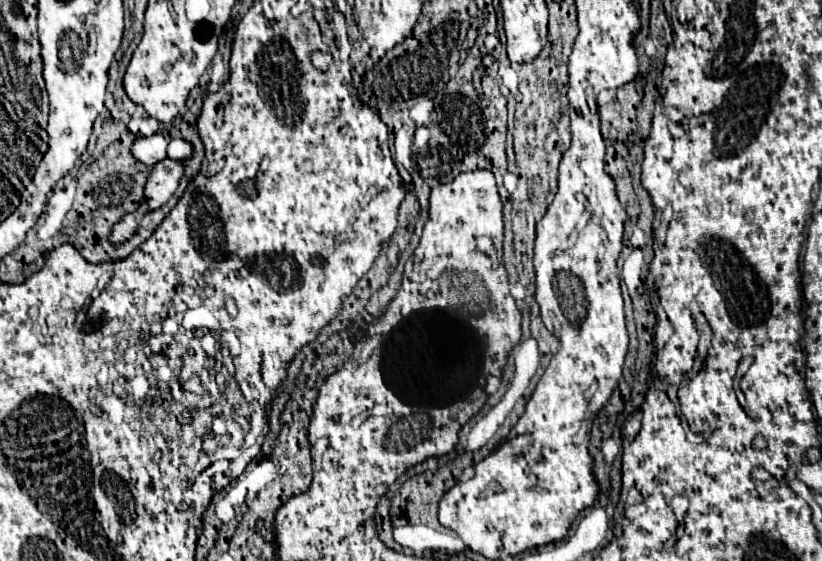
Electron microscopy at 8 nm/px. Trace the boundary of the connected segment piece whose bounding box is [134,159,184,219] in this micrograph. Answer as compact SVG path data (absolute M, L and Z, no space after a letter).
M164 159L160 163L156 163L156 167L150 173L148 183L146 183L146 187L152 187L152 207L150 205L148 207L140 207L134 215L138 219L142 219L144 213L148 213L150 209L154 211L156 207L160 207L160 201L168 201L172 197L172 193L176 191L176 187L178 187L178 181L182 177L182 171L184 169L182 169L180 161L170 163L170 159Z

